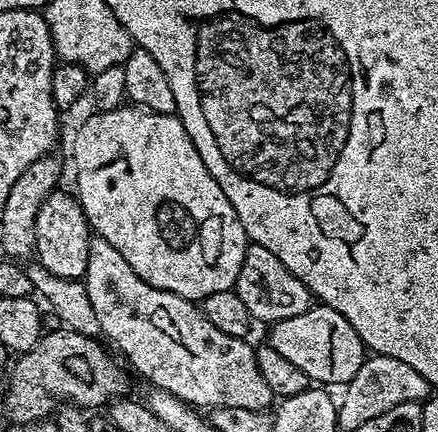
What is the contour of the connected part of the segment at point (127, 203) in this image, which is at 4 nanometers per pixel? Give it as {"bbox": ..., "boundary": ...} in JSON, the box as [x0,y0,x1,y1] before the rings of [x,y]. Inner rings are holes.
{"bbox":[72,106,250,302],"boundary":[[[121,106],[109,112],[96,110],[92,114],[93,116],[77,130],[76,137],[72,140],[72,164],[76,167],[74,195],[79,200],[93,233],[106,238],[106,242],[110,242],[110,246],[114,246],[114,250],[118,250],[118,254],[122,254],[122,258],[130,262],[134,274],[138,274],[138,278],[150,282],[150,286],[158,290],[166,290],[170,294],[178,294],[187,300],[199,302],[205,300],[210,294],[235,289],[238,270],[242,270],[242,258],[246,254],[250,241],[234,206],[230,206],[230,198],[222,194],[222,186],[214,182],[210,170],[206,170],[206,162],[202,162],[198,150],[194,150],[194,142],[190,142],[190,134],[186,134],[186,126],[182,126],[180,117],[175,114],[167,116],[149,112],[147,108],[139,106]]]}

